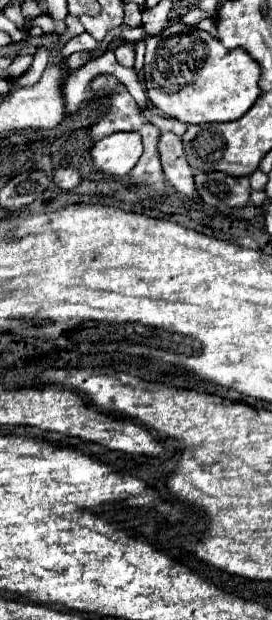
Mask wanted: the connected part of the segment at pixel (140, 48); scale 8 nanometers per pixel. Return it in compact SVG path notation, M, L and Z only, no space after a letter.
M145 39L135 42L134 47L135 47L135 64L133 69L135 70L135 72L138 73L143 68L144 65L146 48Z

